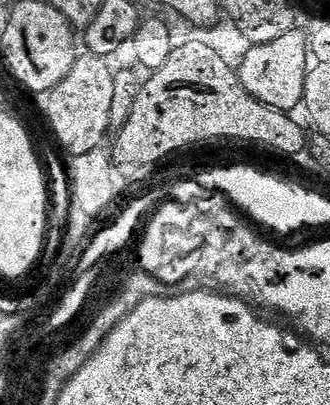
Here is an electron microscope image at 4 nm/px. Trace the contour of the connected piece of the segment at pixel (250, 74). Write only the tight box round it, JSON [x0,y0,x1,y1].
[238,29,309,112]

